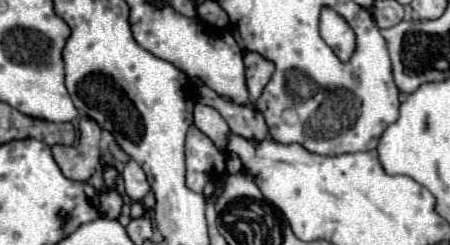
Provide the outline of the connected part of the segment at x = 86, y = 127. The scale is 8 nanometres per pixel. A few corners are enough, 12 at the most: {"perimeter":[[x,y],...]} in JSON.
{"perimeter":[[83,117],[79,143],[53,145],[69,179],[87,181],[99,165],[101,129]]}

